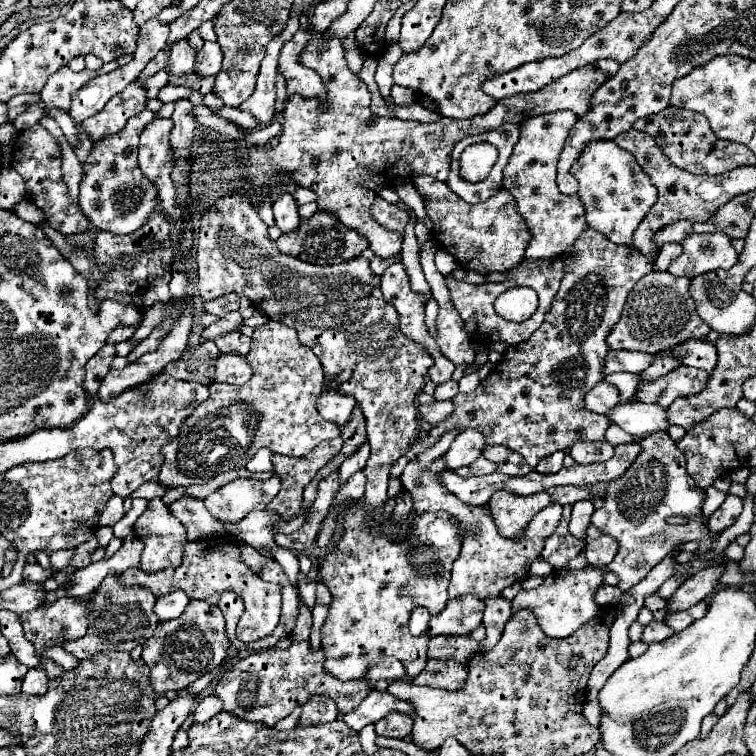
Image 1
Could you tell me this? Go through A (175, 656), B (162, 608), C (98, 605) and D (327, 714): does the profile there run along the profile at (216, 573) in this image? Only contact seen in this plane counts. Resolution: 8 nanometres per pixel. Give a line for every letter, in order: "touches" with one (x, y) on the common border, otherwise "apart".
A: touches (204, 601)
B: touches (174, 590)
C: touches (137, 585)
D: apart

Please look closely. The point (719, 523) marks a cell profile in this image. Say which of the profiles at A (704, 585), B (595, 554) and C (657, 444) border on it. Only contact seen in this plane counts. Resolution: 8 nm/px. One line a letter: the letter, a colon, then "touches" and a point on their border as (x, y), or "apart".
A: apart
B: apart
C: touches (709, 529)

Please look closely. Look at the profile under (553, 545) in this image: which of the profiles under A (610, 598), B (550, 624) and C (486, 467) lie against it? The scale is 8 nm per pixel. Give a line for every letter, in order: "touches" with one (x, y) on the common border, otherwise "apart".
A: apart
B: touches (571, 569)
C: apart

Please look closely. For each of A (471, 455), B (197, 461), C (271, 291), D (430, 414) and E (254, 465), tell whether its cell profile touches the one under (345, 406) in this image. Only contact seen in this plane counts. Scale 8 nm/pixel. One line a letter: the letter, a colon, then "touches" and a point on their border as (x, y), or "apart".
A: apart
B: touches (318, 411)
C: touches (346, 394)
D: apart
E: apart

